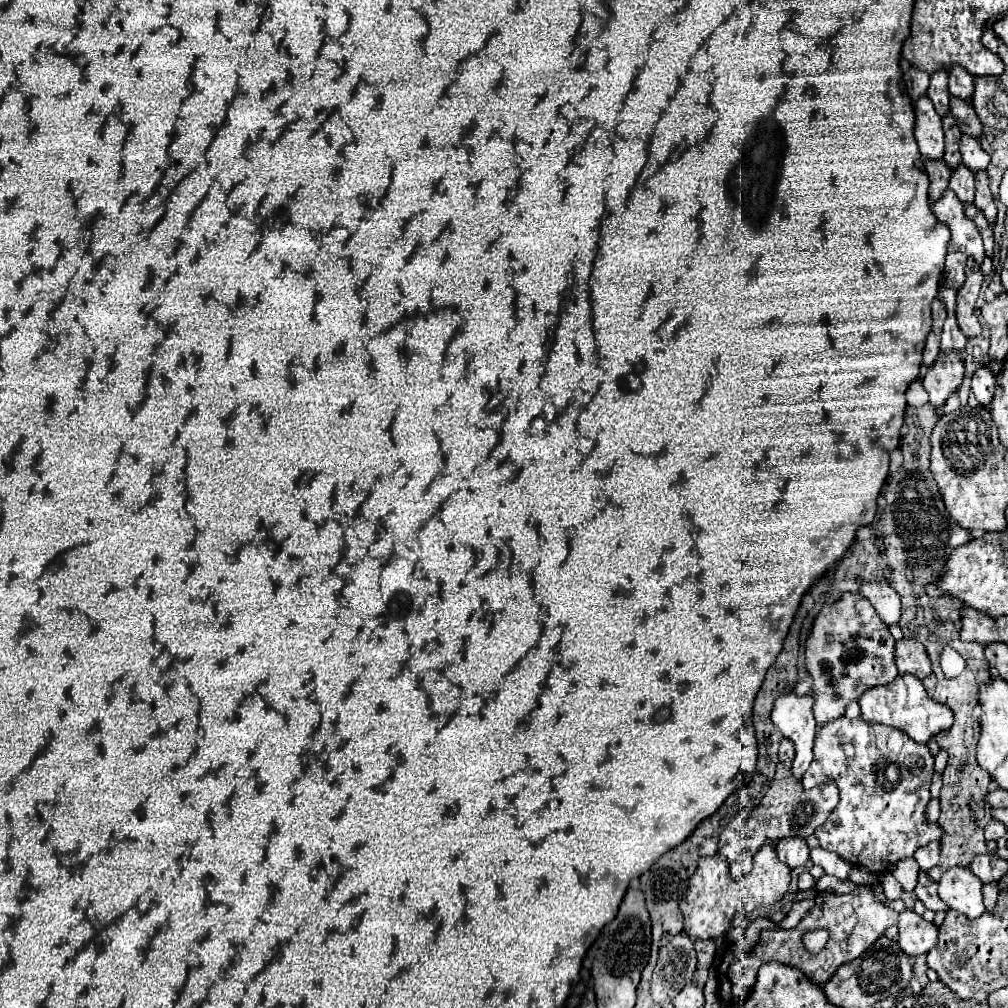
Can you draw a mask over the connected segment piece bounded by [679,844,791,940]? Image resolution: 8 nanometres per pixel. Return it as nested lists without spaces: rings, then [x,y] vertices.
[[[765,844],[753,858],[753,870],[745,880],[731,880],[729,864],[723,856],[707,856],[699,860],[695,874],[689,878],[689,890],[683,896],[679,910],[683,914],[683,930],[693,940],[715,940],[727,934],[731,920],[737,914],[749,914],[757,906],[773,906],[783,898],[791,882],[791,870],[777,860],[775,848]]]

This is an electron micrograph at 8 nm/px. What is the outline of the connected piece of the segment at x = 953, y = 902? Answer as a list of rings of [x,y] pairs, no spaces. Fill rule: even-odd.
[[[951,868],[939,880],[939,898],[951,910],[957,910],[973,920],[985,912],[981,886],[981,880],[977,880],[969,868]]]

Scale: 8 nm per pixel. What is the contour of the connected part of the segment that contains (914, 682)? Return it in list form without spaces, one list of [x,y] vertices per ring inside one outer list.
[[[909,674],[897,676],[897,680],[891,684],[871,688],[869,692],[861,694],[857,702],[861,708],[861,720],[893,726],[919,744],[927,744],[935,734],[939,734],[941,730],[949,730],[953,724],[953,712],[945,704],[939,704],[933,698],[929,698],[921,680]]]

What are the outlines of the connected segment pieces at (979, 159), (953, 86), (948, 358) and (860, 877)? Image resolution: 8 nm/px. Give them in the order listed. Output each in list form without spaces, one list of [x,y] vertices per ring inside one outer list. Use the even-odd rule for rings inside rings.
[[[971,136],[961,138],[961,156],[963,156],[963,164],[971,172],[979,172],[989,166],[989,154],[981,148],[979,140],[975,140]]]
[[[961,66],[953,68],[949,72],[949,92],[951,92],[951,96],[969,102],[973,96],[973,76],[969,72],[965,72],[965,68],[961,68]]]
[[[941,352],[937,364],[929,368],[927,376],[923,378],[923,386],[929,394],[929,402],[935,408],[941,408],[947,402],[947,398],[961,388],[963,376],[965,376],[965,366],[961,354]]]
[[[855,866],[855,869],[852,868],[849,874],[849,880],[857,885],[872,884],[874,883],[874,874],[866,868]]]

